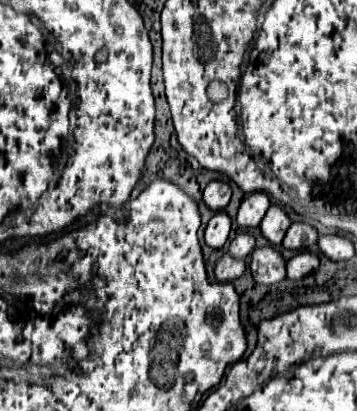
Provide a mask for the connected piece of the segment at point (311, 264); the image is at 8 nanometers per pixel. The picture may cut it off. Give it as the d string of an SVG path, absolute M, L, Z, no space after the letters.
M301 252L301 254L295 254L289 262L287 262L287 278L289 280L301 280L305 278L307 274L315 272L319 266L319 258L315 254L309 254L309 252Z

